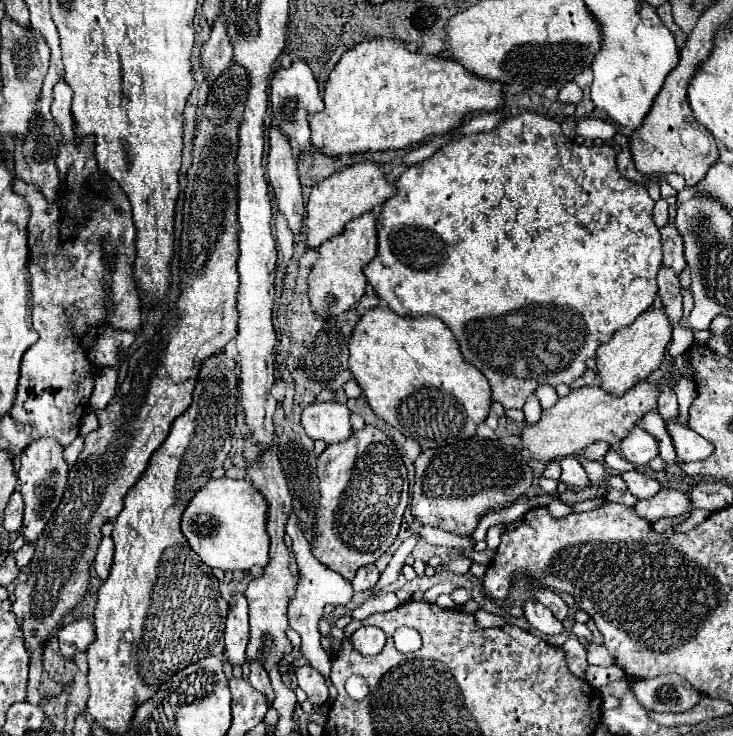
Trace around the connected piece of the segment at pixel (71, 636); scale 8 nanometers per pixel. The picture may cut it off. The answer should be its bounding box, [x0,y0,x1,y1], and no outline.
[57,619,95,659]

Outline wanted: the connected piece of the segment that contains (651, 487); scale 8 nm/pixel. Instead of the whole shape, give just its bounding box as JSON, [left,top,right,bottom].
[621,471,659,499]

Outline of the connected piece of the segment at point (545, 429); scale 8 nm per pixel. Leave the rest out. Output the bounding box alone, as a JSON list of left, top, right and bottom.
[521,381,659,463]

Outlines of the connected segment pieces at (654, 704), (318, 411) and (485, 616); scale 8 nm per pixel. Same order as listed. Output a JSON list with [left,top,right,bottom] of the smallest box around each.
[[633,675,701,713],[301,401,353,443],[475,609,509,627]]

